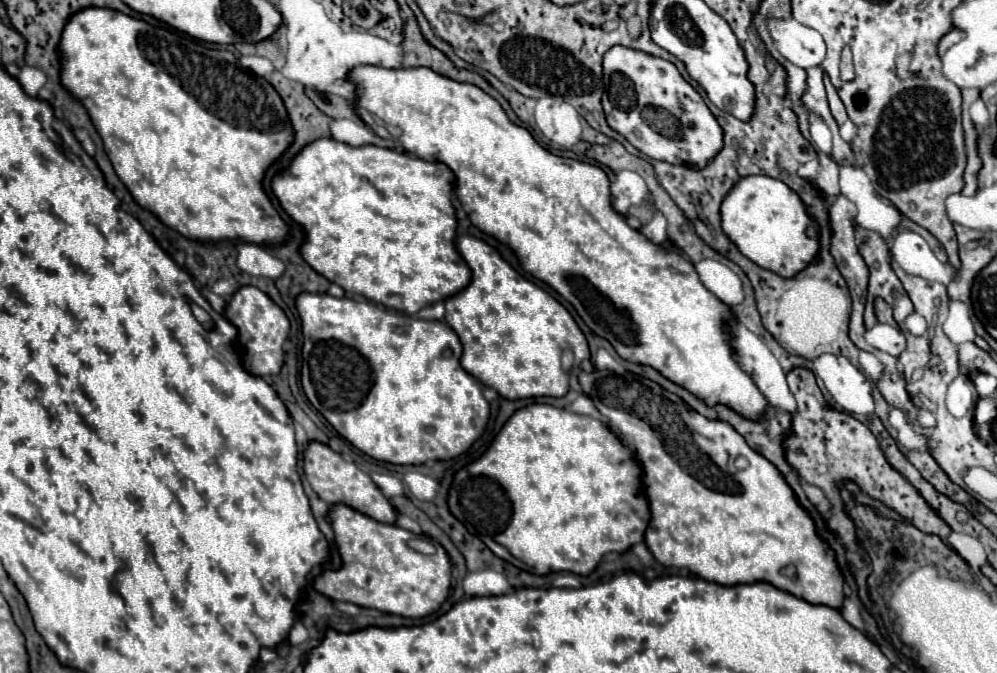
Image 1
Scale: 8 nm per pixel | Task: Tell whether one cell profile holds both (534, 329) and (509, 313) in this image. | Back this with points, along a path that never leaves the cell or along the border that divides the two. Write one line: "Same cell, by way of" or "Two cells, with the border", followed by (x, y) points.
Same cell, by way of (522, 322)

